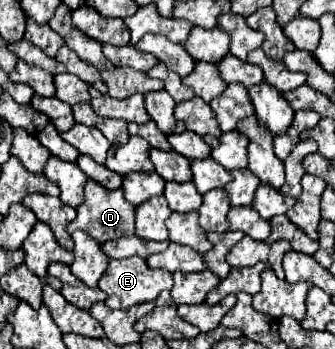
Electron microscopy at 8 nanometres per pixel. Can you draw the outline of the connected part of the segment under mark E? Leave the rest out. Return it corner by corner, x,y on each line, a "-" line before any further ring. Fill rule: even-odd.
132,256
126,260
110,260
98,286
100,286
100,290
104,290
108,294
108,300
106,300
108,308
128,308
134,304
152,302
152,300
156,300
156,296
162,290
170,290
172,288
172,274
168,270
154,270
146,264
144,258

